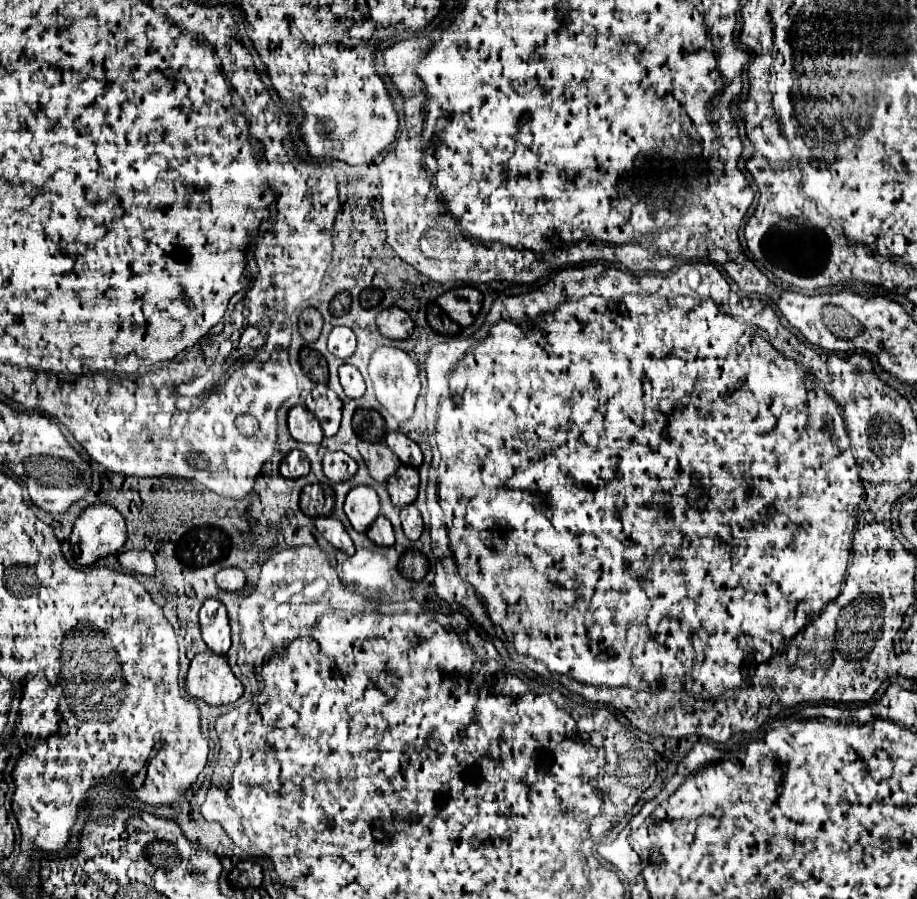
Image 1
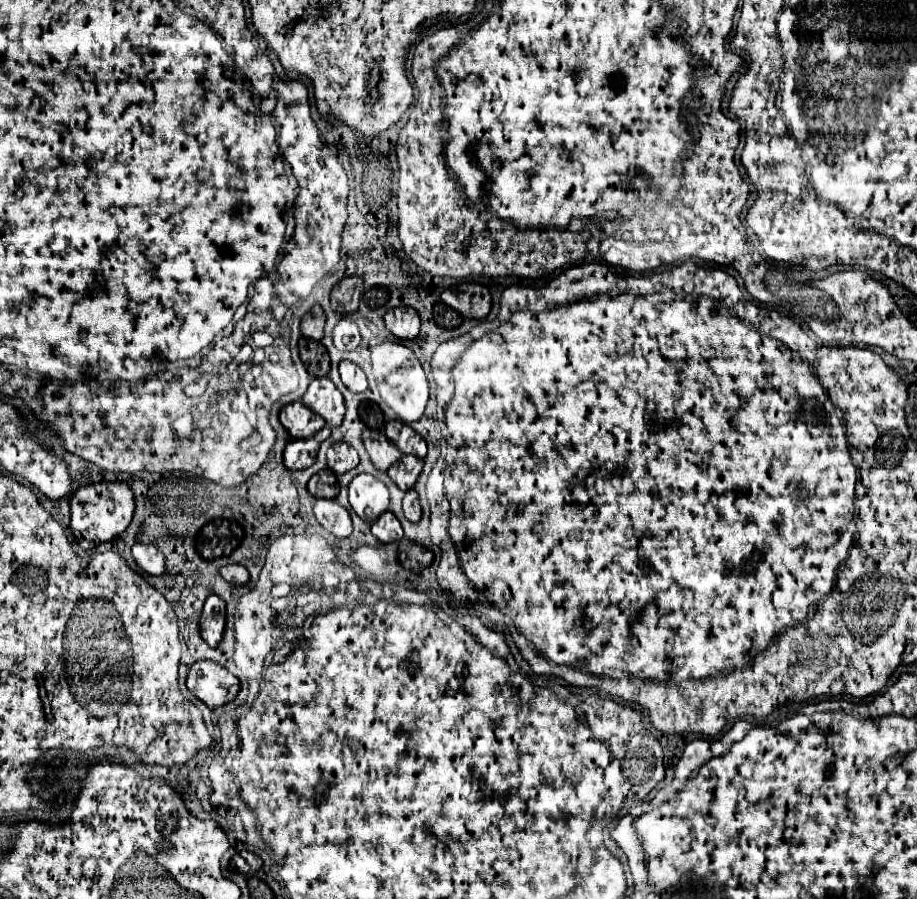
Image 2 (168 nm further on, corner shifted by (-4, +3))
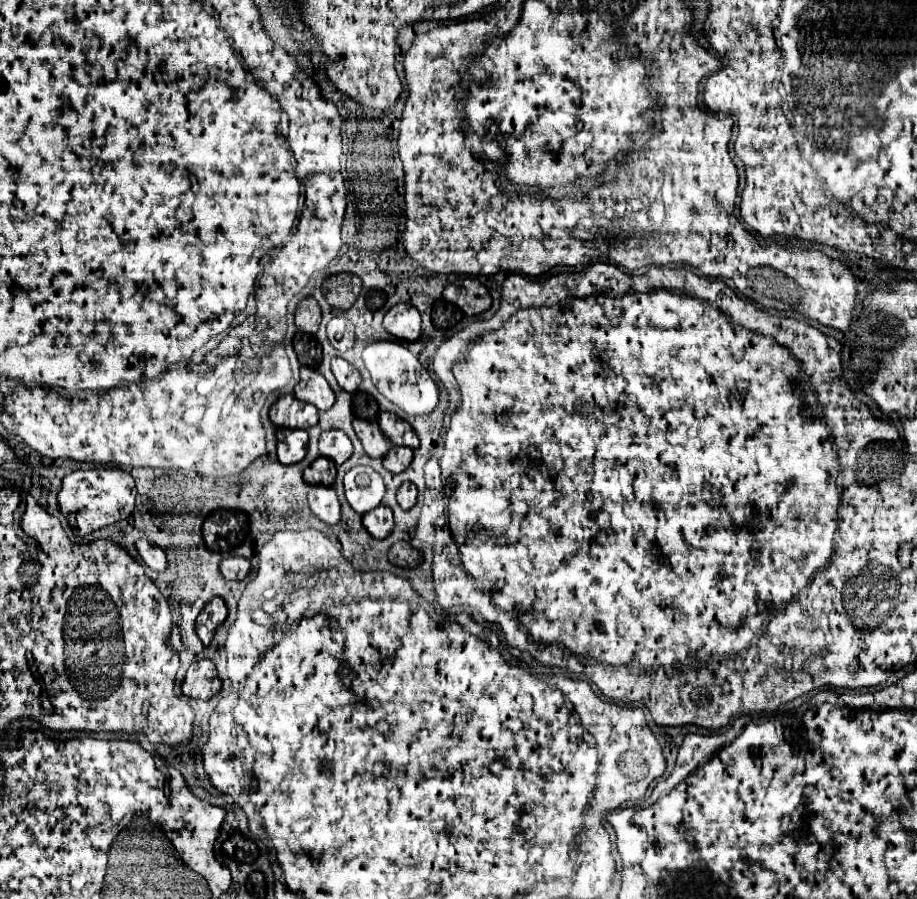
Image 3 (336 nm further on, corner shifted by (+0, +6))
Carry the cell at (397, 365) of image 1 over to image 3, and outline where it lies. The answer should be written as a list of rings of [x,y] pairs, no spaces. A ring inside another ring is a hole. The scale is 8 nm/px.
[[[393,341],[373,343],[363,351],[363,361],[369,375],[373,375],[371,379],[377,385],[379,393],[387,397],[391,403],[395,403],[397,407],[401,407],[405,413],[423,415],[423,413],[431,413],[437,407],[439,403],[437,383],[431,379],[431,375],[419,363],[419,359],[401,343],[393,343]]]

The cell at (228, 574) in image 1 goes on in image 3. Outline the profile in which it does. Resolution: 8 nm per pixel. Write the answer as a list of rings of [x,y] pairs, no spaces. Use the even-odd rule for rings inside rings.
[[[229,557],[221,561],[221,573],[225,579],[245,579],[251,563],[245,557]]]

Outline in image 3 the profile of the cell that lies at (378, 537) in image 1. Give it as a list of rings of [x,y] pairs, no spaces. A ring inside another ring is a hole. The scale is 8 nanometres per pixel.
[[[379,505],[377,509],[371,509],[369,513],[363,515],[363,527],[375,537],[375,539],[385,539],[393,531],[393,511],[389,507]]]

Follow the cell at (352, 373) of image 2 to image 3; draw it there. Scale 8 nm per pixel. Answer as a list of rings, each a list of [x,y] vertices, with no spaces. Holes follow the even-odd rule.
[[[335,357],[331,361],[331,371],[333,371],[339,387],[345,389],[345,391],[355,391],[361,385],[359,371],[351,363],[347,363],[345,359],[341,359],[341,357]]]

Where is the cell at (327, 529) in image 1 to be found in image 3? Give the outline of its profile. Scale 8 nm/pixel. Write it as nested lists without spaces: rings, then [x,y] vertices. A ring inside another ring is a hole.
[[[313,485],[309,491],[309,509],[327,525],[337,525],[341,519],[341,507],[335,489],[325,485]]]

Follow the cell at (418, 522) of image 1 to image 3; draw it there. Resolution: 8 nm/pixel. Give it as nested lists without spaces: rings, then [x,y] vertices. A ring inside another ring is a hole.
[[[405,481],[405,483],[397,489],[397,503],[399,503],[403,509],[411,509],[411,507],[415,505],[415,499],[417,499],[417,487],[415,487],[415,483]]]

